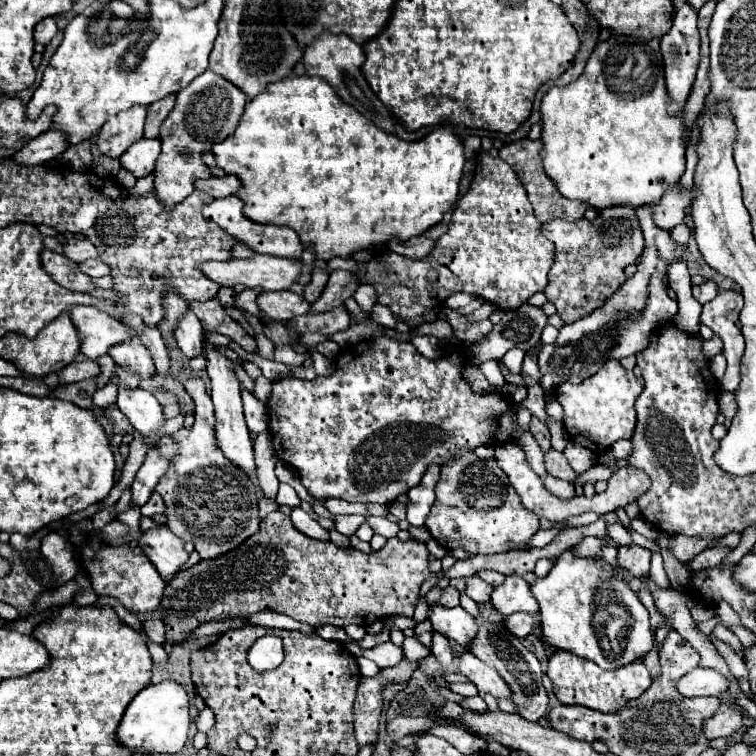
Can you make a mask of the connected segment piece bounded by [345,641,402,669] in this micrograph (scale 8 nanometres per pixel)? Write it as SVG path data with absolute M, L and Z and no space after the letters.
M388 641L388 643L380 643L380 645L372 647L372 649L368 649L368 651L358 649L358 646L351 642L346 643L345 647L356 657L363 656L372 659L380 669L394 667L394 665L398 665L398 663L402 661L402 649L396 647L392 641Z

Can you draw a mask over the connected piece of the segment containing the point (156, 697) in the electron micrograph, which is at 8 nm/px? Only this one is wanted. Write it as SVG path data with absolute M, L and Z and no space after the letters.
M162 681L158 685L148 685L142 689L134 701L124 711L124 717L116 729L118 743L126 749L130 749L134 755L172 755L178 753L186 739L190 729L190 699L182 685L174 681Z

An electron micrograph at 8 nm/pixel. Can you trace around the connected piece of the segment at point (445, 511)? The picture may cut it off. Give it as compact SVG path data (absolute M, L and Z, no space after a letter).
M460 451L440 469L436 501L424 527L446 551L460 547L470 555L492 555L520 549L540 529L538 523L540 517L522 505L496 459L478 459L474 451Z

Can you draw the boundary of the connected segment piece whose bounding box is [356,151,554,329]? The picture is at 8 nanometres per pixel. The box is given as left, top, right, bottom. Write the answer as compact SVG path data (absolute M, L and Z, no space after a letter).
M478 153L476 171L470 189L466 195L458 201L448 231L436 241L434 251L430 257L412 261L392 251L376 253L368 263L360 265L360 271L356 273L358 281L364 285L372 285L378 297L380 305L386 305L398 321L404 321L410 325L410 329L416 329L424 323L434 323L438 319L438 309L444 305L444 301L454 293L470 293L478 295L500 309L508 307L520 307L528 297L542 291L548 283L546 275L552 267L552 253L554 245L542 235L540 223L532 213L532 205L526 197L526 191L520 183L520 179L514 175L514 171L498 157L492 157L490 153Z

